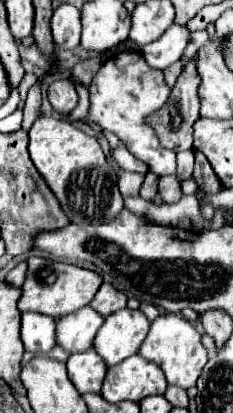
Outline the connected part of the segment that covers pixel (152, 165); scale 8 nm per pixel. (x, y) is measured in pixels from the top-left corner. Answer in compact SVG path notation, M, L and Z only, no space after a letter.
M123 51L117 57L109 59L93 75L93 81L89 85L89 101L91 101L89 115L83 123L99 125L101 129L115 133L127 145L127 149L137 159L141 159L149 167L149 171L153 171L155 175L159 177L175 175L177 173L175 153L161 147L153 131L147 131L147 127L141 127L141 121L147 115L163 107L169 93L171 89L165 85L161 71L149 67L145 57L141 57L139 51Z

